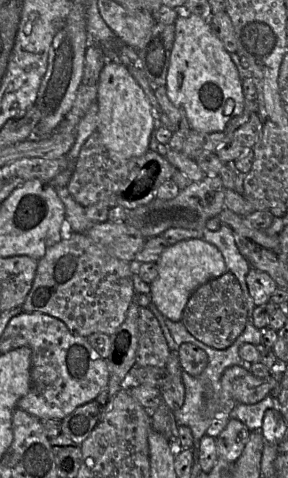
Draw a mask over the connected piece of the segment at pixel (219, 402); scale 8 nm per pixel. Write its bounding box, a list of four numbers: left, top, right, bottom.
[164,318,262,462]

